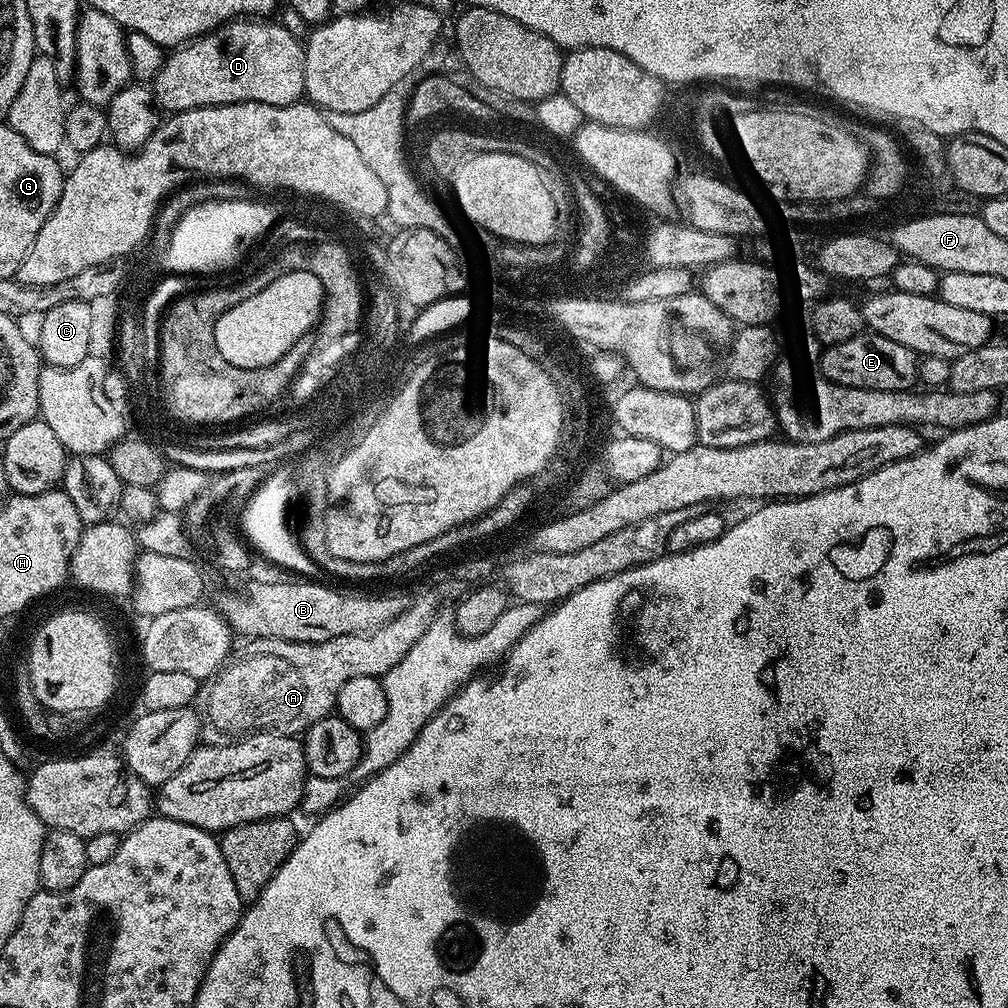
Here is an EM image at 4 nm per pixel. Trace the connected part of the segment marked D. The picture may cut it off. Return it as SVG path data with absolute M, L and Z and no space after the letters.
M237 18L229 20L227 24L221 24L219 28L206 36L197 36L188 43L179 45L175 50L169 51L164 57L164 64L158 70L156 79L151 81L150 87L154 93L154 100L161 109L165 108L165 113L185 112L195 108L221 108L223 104L241 104L242 102L258 102L259 104L269 104L270 106L286 106L297 103L304 96L304 44L301 37L290 34L278 22L267 24L264 18Z

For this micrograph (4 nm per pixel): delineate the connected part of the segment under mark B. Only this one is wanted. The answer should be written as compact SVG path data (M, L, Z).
M298 582L302 584L252 584L245 590L244 596L239 596L236 592L228 592L225 596L220 596L214 603L214 608L222 617L225 624L232 629L233 633L244 635L244 638L259 638L261 636L269 636L270 638L278 638L279 640L289 640L290 642L326 642L330 638L340 638L346 634L356 634L358 632L372 632L380 625L390 622L399 612L404 611L406 600L400 596L347 596L344 592L339 592L336 588L327 588L321 582Z

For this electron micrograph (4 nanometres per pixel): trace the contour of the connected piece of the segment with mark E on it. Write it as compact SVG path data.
M863 332L835 345L827 345L818 361L821 375L836 384L856 389L890 390L901 392L911 389L919 377L918 354L901 343L873 332Z

